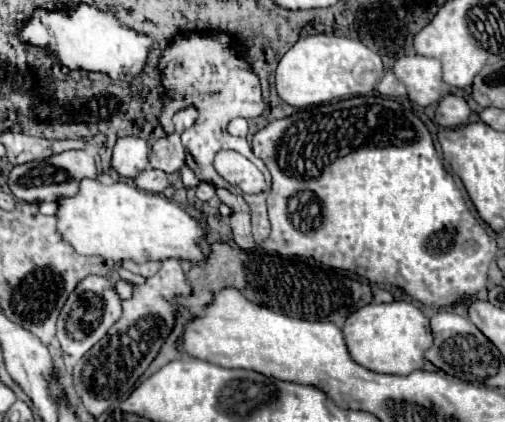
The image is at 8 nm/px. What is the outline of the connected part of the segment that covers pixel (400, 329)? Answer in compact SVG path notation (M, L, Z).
M411 302L367 304L353 312L343 326L349 356L367 370L381 374L411 374L425 364L425 350L431 346L431 326L425 314Z

